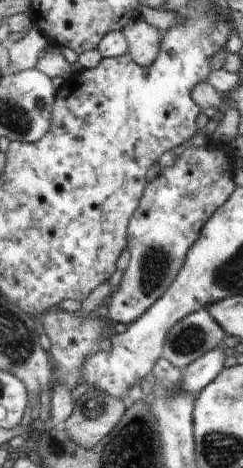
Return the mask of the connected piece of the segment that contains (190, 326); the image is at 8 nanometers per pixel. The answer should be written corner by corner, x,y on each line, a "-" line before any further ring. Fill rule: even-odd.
206,308
196,310
183,317
167,333
162,359
174,367
188,367
195,359
222,345
225,334

